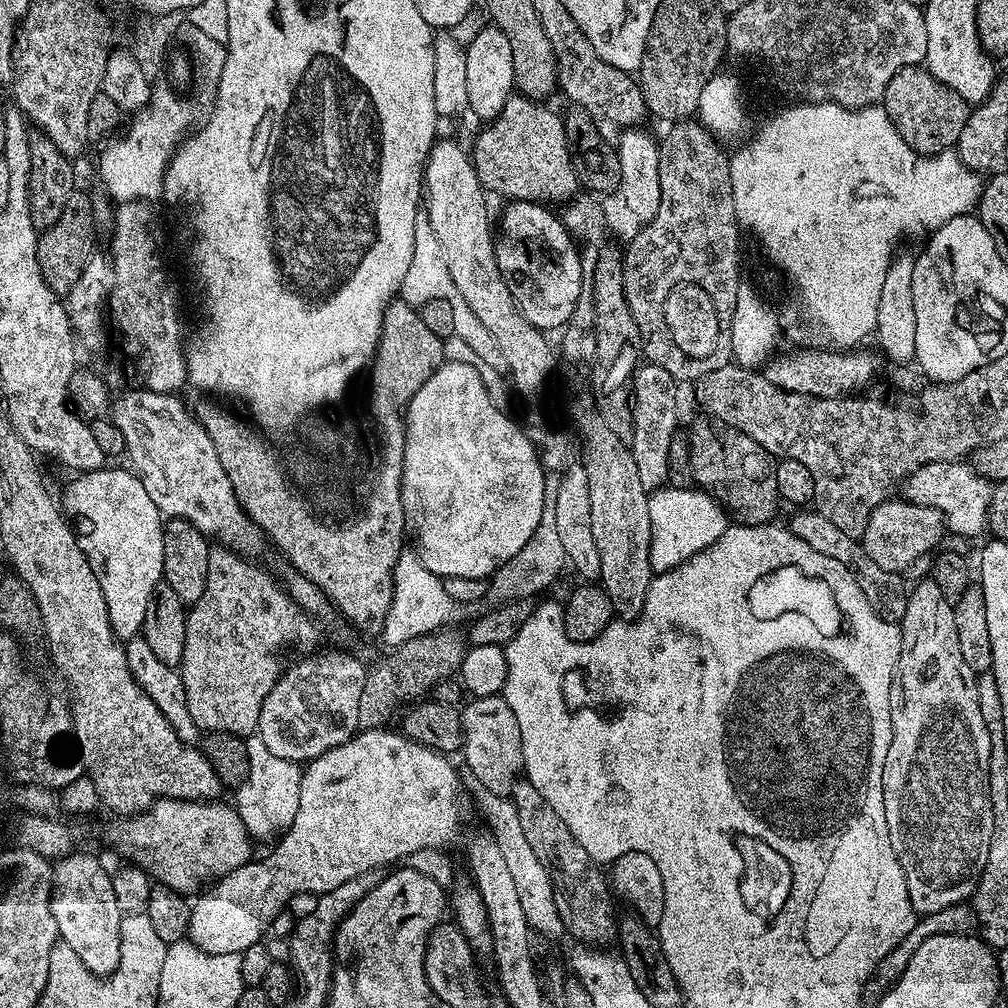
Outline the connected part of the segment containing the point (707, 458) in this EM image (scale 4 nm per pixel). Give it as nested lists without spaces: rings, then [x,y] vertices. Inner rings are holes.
[[[698,412],[698,415],[691,418],[688,434],[685,433],[684,439],[689,452],[687,475],[697,487],[710,491],[729,511],[731,509],[736,511],[741,523],[767,524],[775,517],[773,515],[776,508],[780,506],[777,490],[777,461],[764,447],[746,435],[744,431],[728,426],[721,419],[715,419],[705,412]]]

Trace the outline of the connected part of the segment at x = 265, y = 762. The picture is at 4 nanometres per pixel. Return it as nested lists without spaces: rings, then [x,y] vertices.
[[[253,734],[247,737],[247,742],[250,754],[250,774],[246,778],[246,782],[242,782],[242,786],[235,789],[234,807],[236,813],[242,818],[249,837],[256,839],[257,836],[260,840],[266,839],[267,836],[276,838],[287,832],[289,826],[294,822],[294,814],[298,814],[298,798],[304,789],[304,774],[297,761],[277,758],[275,754],[270,754],[270,750],[266,750],[266,742],[262,742],[259,735]]]

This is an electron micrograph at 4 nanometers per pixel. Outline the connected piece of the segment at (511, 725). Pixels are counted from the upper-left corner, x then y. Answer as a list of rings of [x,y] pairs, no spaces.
[[[503,695],[475,697],[459,709],[462,753],[472,776],[488,794],[504,794],[517,779],[524,759],[518,722]]]

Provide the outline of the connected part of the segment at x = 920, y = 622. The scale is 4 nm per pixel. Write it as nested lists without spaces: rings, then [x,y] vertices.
[[[924,578],[924,581],[915,589],[914,587],[908,594],[908,605],[906,614],[900,620],[900,653],[896,663],[896,674],[892,678],[892,689],[890,690],[890,722],[892,723],[892,737],[890,738],[890,750],[886,750],[886,766],[882,766],[882,802],[886,806],[886,826],[890,830],[890,846],[902,866],[902,874],[906,874],[906,890],[910,894],[912,909],[921,917],[938,914],[940,910],[946,910],[955,904],[962,904],[971,901],[975,890],[976,881],[980,879],[982,870],[986,866],[986,854],[990,854],[990,838],[994,838],[994,810],[990,802],[990,730],[986,730],[986,721],[982,719],[982,710],[978,706],[978,686],[976,685],[977,673],[966,666],[966,661],[962,659],[962,650],[958,646],[958,630],[954,627],[954,604],[953,601],[946,599],[942,590],[930,578]]]

